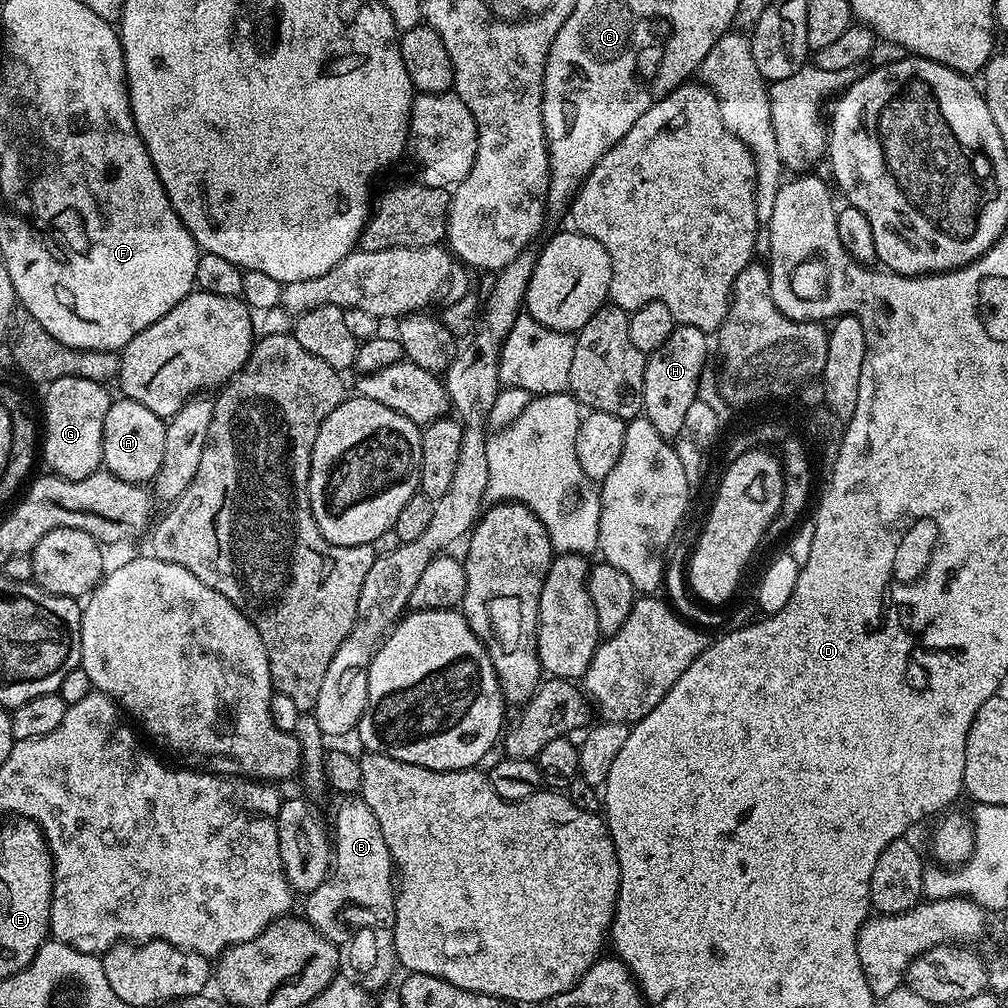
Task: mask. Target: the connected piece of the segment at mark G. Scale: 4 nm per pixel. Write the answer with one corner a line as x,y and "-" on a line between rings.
58,378
54,383
47,385
44,396
44,424
42,420
42,460
49,464
51,471
68,480
81,480
94,474
101,467
104,455
102,454
102,426
106,422
106,410
112,405
113,397
108,396
109,389
98,382
90,382
90,378

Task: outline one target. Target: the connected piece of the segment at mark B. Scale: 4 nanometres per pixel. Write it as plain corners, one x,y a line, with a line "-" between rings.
352,794
343,800
332,821
333,867
329,880
305,899
304,918
331,940
338,932
338,914
348,903
374,910
375,925
382,930
390,930
396,917
394,865
378,818
362,796

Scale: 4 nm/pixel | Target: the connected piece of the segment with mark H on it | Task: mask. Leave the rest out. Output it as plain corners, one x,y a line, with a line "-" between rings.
689,324
676,327
658,350
647,353
642,374
642,394
644,411
642,416
649,420
658,434
673,438
685,431
686,412
690,404
697,400
700,388
700,375
708,360
709,333
698,330

